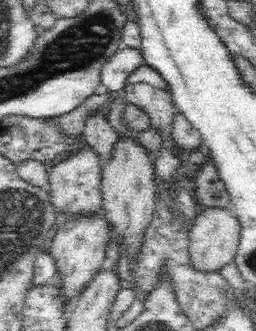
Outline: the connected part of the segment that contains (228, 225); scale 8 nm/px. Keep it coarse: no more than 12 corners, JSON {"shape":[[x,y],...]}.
{"shape":[[199,211],[189,229],[189,262],[219,271],[234,261],[238,216]]}

